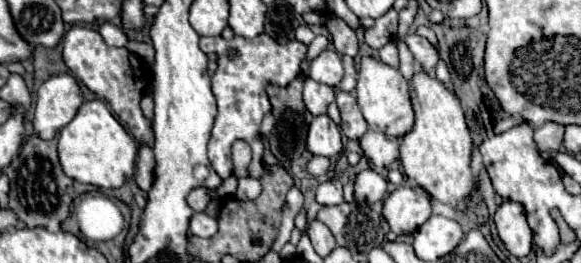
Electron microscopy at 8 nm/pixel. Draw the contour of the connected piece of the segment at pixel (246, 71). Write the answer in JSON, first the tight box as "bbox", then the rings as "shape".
{"bbox":[201,33,307,179],"shape":[[[261,33],[255,39],[245,39],[245,37],[233,37],[231,41],[223,37],[201,37],[201,47],[205,53],[215,51],[217,55],[225,55],[227,49],[235,49],[237,57],[229,59],[219,59],[219,67],[211,77],[213,83],[213,95],[217,99],[217,119],[215,127],[211,131],[209,139],[209,161],[213,169],[227,179],[233,173],[233,163],[231,163],[231,145],[237,139],[243,139],[251,145],[253,149],[253,161],[249,165],[249,175],[251,177],[261,177],[263,173],[263,143],[259,135],[259,125],[267,113],[271,113],[271,103],[265,95],[265,85],[273,81],[275,85],[287,85],[291,83],[297,73],[299,73],[299,63],[307,53],[307,47],[299,41],[289,41],[287,45],[279,45],[273,41],[269,35]]]}

